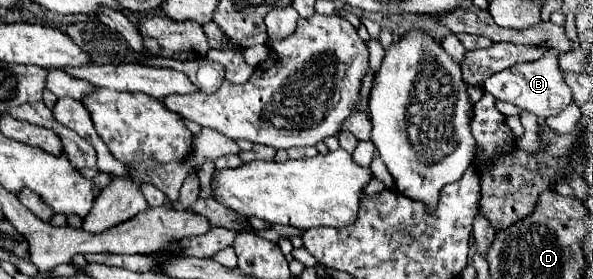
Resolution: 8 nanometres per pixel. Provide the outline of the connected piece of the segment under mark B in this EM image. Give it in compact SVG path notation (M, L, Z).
M557 56L539 58L539 60L533 60L533 62L511 66L507 72L497 72L491 78L485 80L483 88L489 94L493 94L497 100L511 102L519 108L525 108L525 110L533 112L537 118L555 116L573 100L573 92L565 82L565 76L559 68L559 58Z

